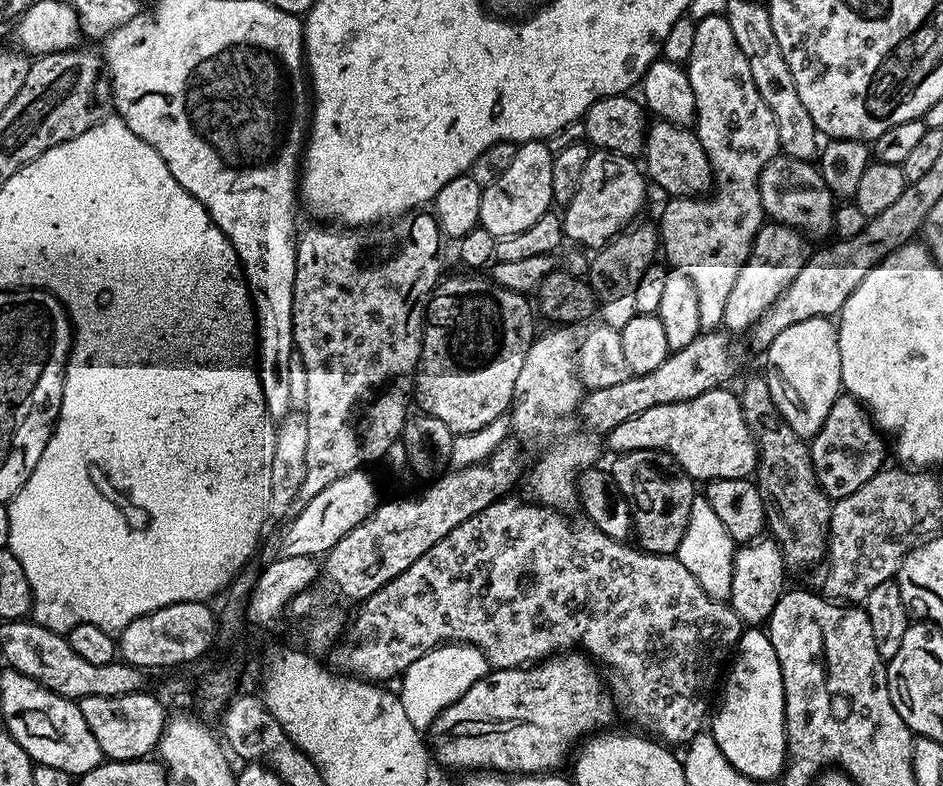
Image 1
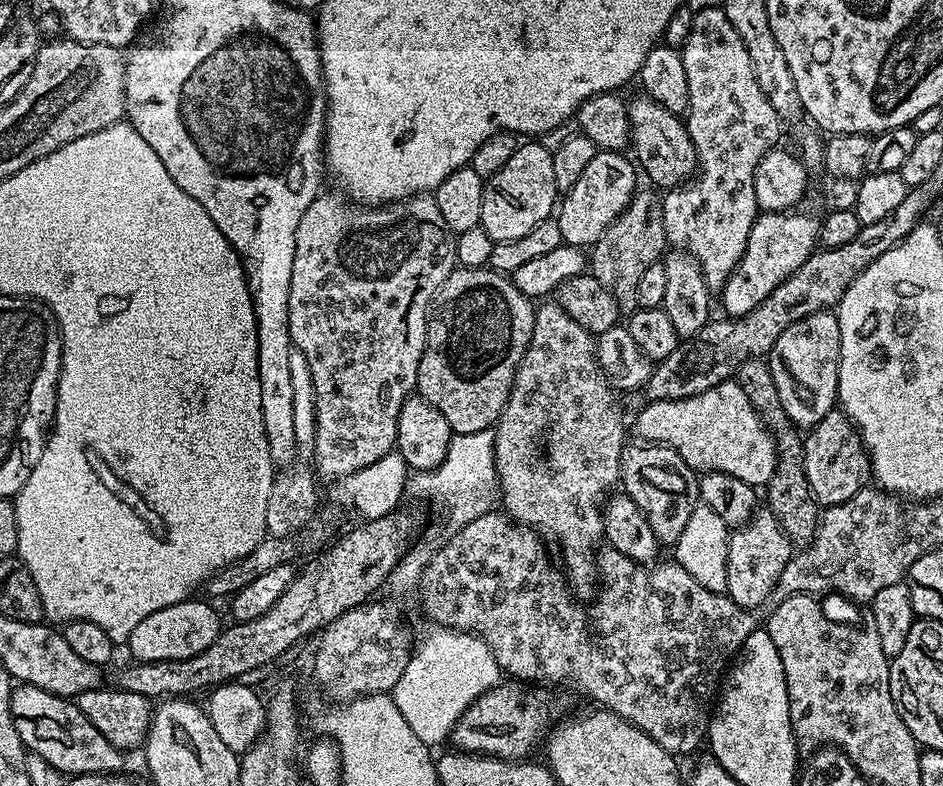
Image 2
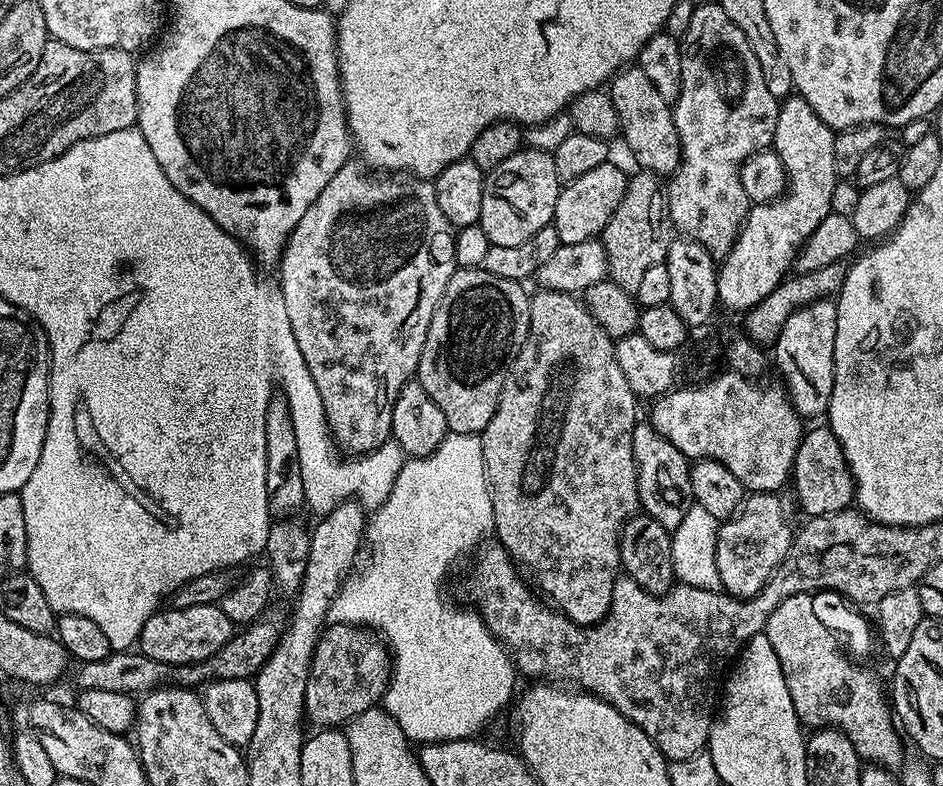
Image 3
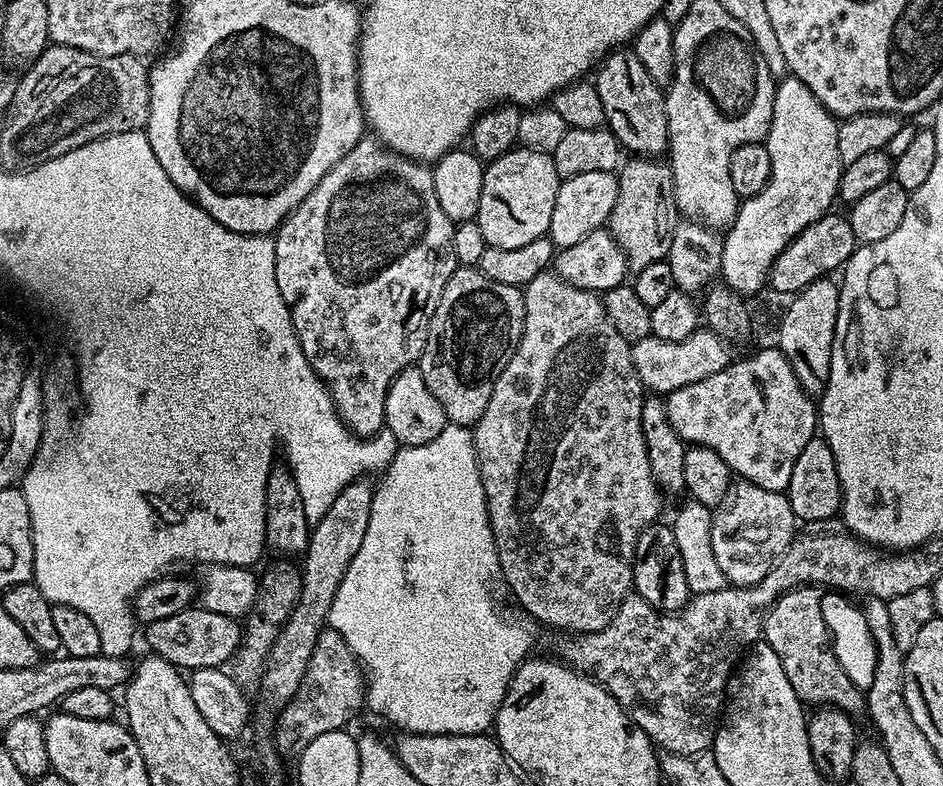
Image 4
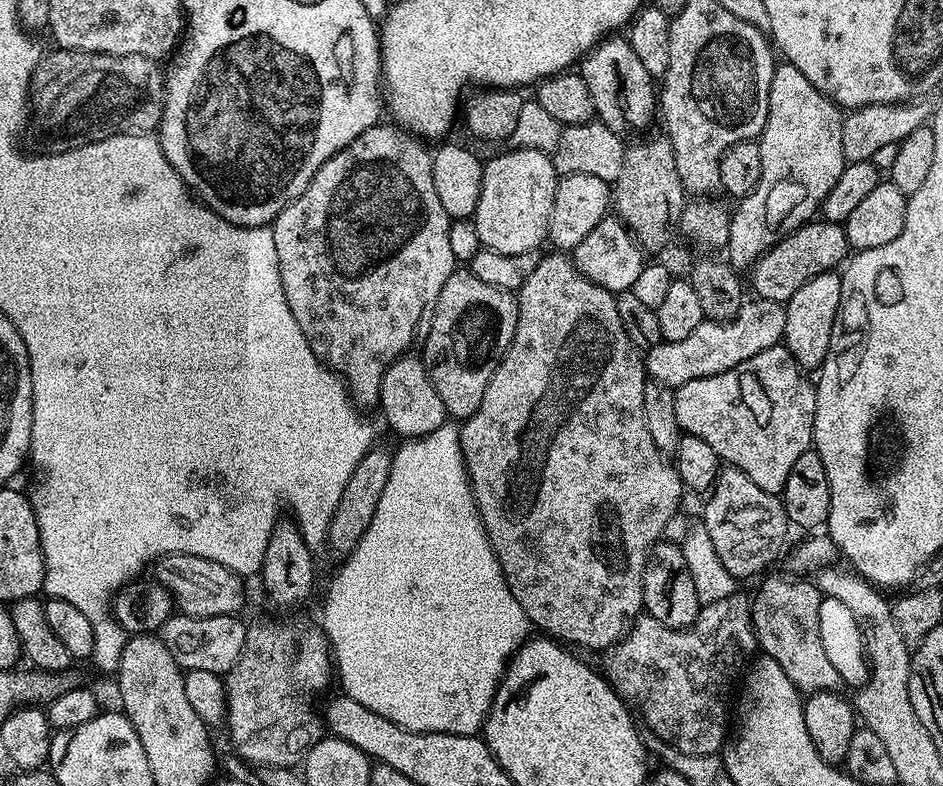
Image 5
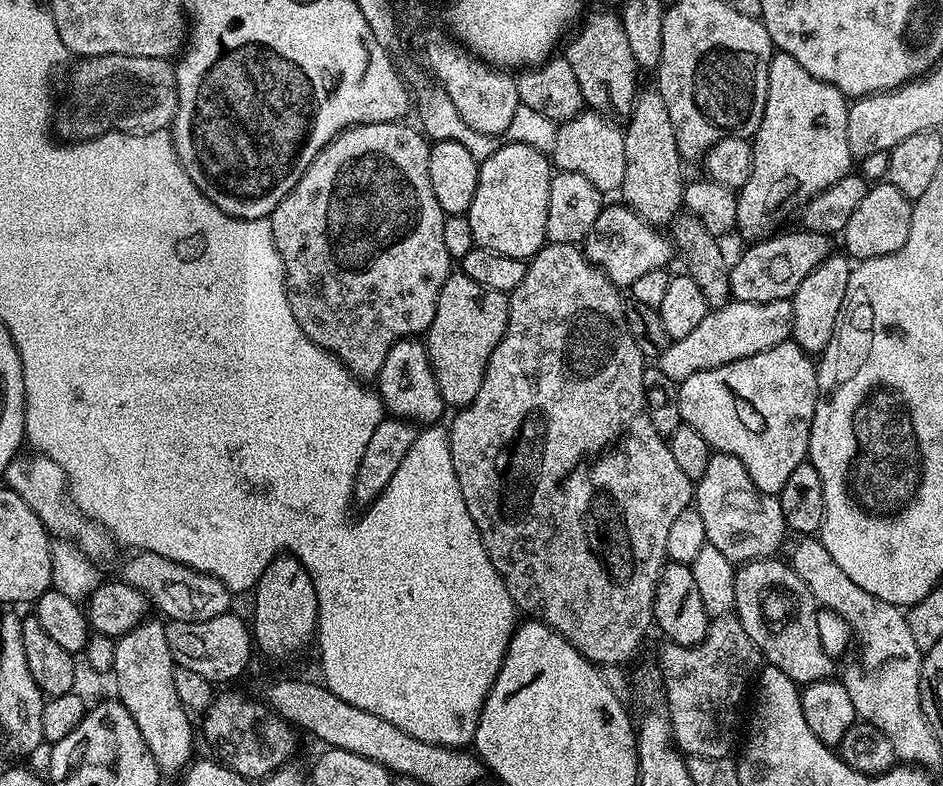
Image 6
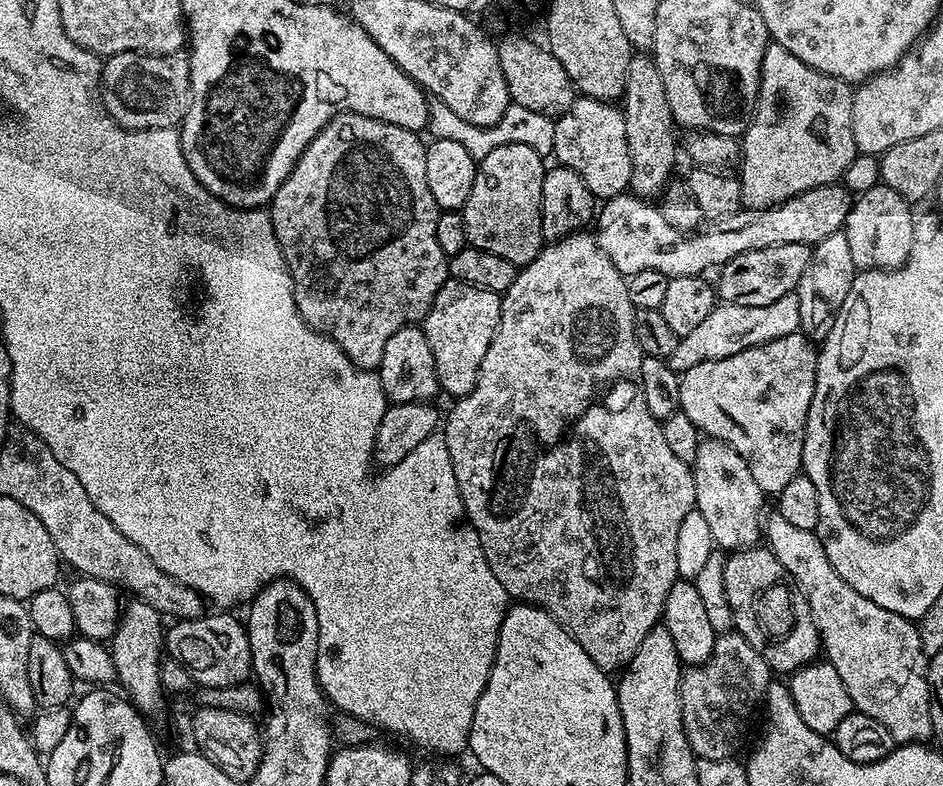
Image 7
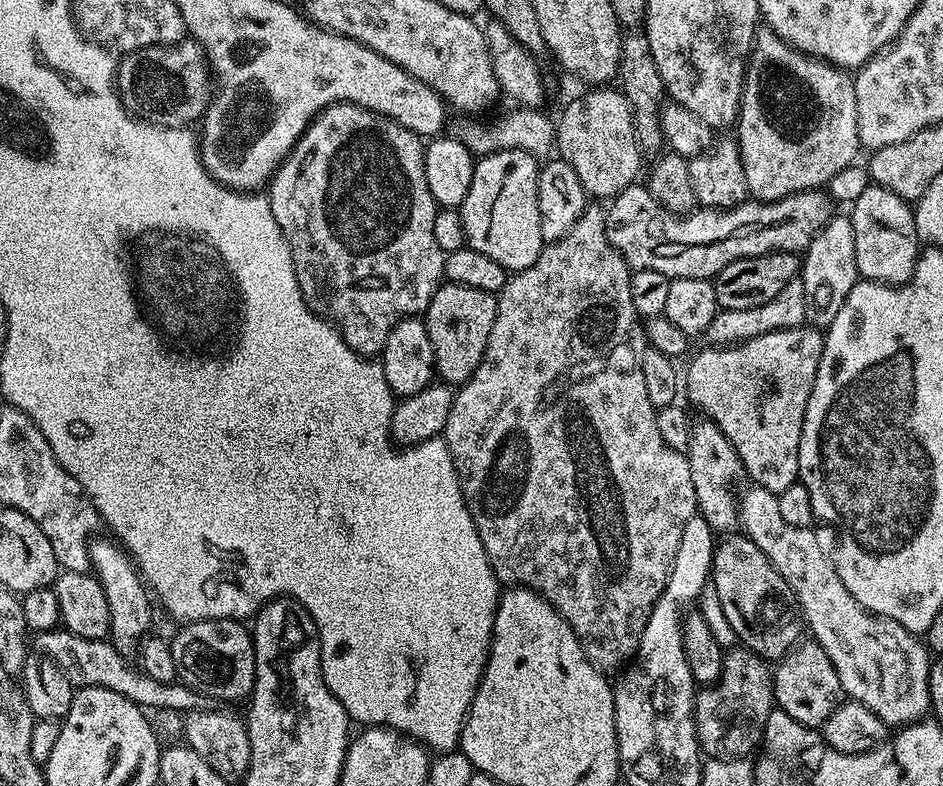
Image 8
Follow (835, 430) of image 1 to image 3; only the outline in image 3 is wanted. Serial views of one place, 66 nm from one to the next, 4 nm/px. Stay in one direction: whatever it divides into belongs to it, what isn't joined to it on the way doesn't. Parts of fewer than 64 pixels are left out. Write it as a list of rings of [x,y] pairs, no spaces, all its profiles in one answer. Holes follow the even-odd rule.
[[[809,427],[805,431],[794,458],[790,484],[796,487],[796,500],[805,512],[803,515],[808,518],[843,512],[853,503],[856,484],[852,481],[848,463],[842,454],[842,446],[838,438],[834,438],[831,428]]]

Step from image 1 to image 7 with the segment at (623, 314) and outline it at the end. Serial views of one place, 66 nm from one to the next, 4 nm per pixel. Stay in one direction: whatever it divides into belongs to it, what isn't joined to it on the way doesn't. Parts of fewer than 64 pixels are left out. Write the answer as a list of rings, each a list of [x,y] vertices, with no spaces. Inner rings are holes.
[[[637,51],[630,58],[630,67],[626,69],[622,111],[632,162],[628,183],[631,195],[641,198],[659,197],[665,184],[674,176],[672,167],[676,164],[676,152],[678,156],[678,125],[672,116],[670,102],[666,102],[666,86],[662,86],[662,74],[658,74],[655,59],[647,51]]]

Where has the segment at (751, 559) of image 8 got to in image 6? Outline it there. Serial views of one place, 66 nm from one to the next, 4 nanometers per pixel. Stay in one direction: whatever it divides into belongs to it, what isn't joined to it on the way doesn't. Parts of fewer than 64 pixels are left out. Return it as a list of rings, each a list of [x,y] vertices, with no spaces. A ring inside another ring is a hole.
[[[780,558],[767,560],[750,560],[737,567],[734,578],[734,598],[736,607],[734,614],[742,622],[742,630],[750,634],[750,642],[760,652],[761,657],[771,667],[782,670],[786,678],[790,678],[798,686],[813,684],[819,680],[829,679],[833,675],[832,660],[824,649],[824,640],[820,637],[820,620],[816,617],[818,605],[816,599],[810,594],[806,582],[798,578],[791,563],[780,561]]]

